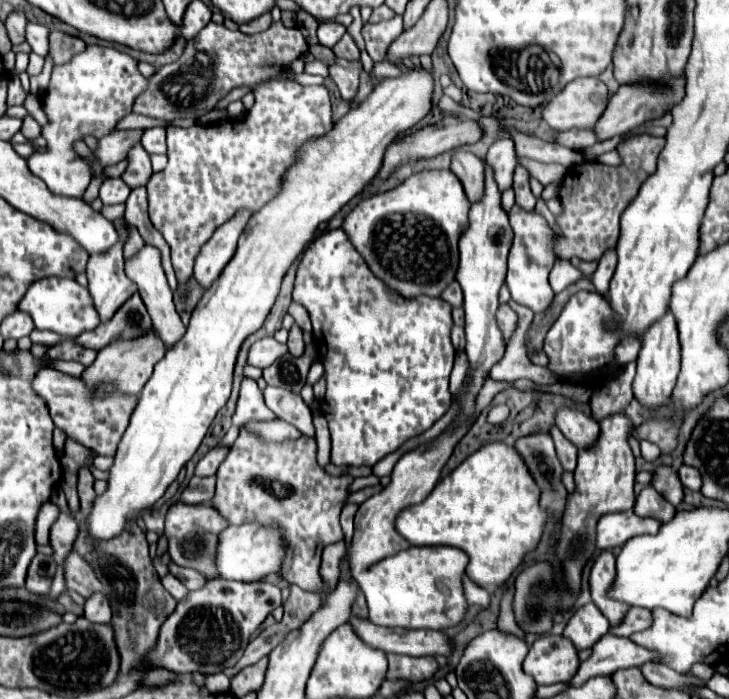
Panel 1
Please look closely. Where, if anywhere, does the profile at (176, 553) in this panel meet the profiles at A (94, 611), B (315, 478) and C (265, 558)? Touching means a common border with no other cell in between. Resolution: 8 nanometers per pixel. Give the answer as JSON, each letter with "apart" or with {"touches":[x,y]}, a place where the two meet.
{"A":"apart","B":{"touches":[218,513]},"C":{"touches":[215,550]}}

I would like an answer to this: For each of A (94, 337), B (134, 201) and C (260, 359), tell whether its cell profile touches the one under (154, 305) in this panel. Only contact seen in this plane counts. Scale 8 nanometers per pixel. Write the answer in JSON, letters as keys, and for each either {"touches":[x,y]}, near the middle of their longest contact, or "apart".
{"A":{"touches":[146,310]},"B":{"touches":[160,260]},"C":"apart"}

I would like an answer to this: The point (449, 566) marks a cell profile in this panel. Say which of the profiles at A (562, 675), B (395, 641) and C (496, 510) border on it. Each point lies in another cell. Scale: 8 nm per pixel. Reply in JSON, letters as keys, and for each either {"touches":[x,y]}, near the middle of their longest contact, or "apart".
{"A":"apart","B":{"touches":[402,627]},"C":{"touches":[447,546]}}

